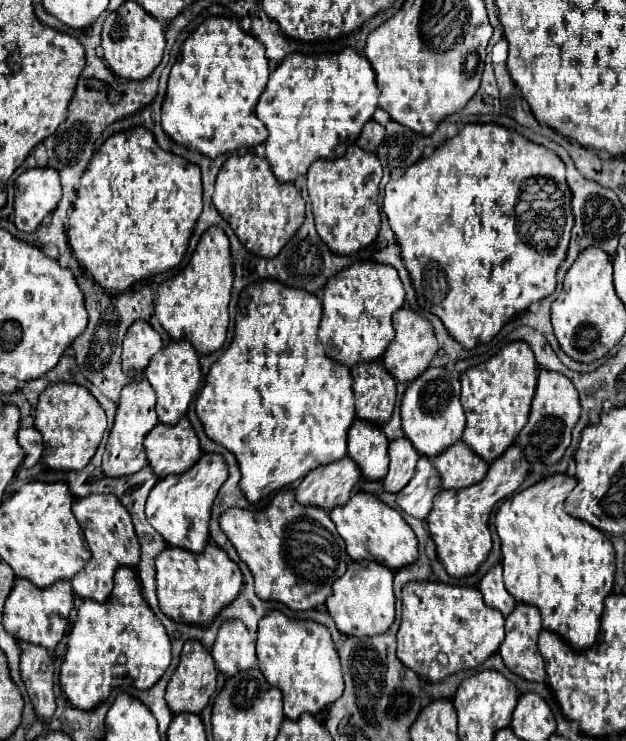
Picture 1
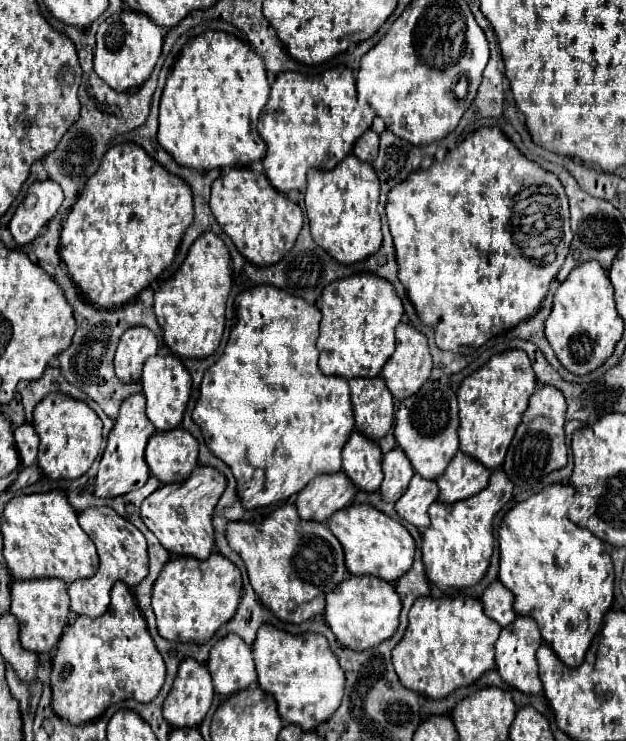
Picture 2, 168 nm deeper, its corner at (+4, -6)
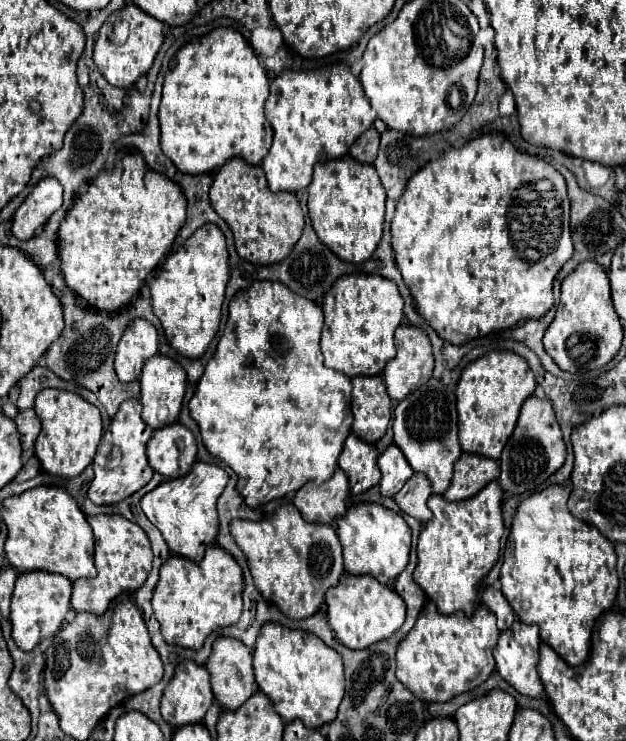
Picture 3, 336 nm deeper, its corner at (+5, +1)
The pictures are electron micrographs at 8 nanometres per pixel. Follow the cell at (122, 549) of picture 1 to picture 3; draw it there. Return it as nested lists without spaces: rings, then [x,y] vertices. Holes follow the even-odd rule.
[[[88,516],[88,524],[94,532],[94,566],[98,576],[94,580],[76,580],[72,584],[72,608],[76,612],[102,616],[118,594],[134,592],[146,580],[152,568],[152,548],[142,528],[122,516]]]

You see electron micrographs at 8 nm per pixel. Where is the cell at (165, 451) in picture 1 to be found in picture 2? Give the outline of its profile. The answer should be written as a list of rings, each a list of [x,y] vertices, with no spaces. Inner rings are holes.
[[[181,427],[155,433],[145,449],[145,461],[151,475],[161,483],[181,483],[197,467],[197,441]]]

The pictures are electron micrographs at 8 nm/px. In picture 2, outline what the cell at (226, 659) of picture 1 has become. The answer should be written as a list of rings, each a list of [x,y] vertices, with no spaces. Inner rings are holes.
[[[225,635],[215,643],[207,659],[207,669],[211,671],[215,691],[223,697],[245,689],[257,679],[251,647],[237,635]]]

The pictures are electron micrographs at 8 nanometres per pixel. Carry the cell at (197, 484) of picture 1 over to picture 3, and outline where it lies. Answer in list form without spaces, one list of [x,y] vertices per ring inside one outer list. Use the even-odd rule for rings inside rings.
[[[196,462],[186,476],[164,480],[152,492],[148,492],[140,504],[148,520],[160,530],[168,548],[174,554],[198,562],[204,556],[204,550],[216,540],[218,534],[216,500],[224,492],[226,484],[228,484],[226,470],[222,470],[216,464]]]

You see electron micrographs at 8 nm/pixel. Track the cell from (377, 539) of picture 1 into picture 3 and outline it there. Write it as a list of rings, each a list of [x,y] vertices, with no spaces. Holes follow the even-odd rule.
[[[364,502],[352,506],[344,516],[336,518],[338,538],[342,544],[344,570],[348,574],[370,574],[380,584],[390,584],[406,568],[410,554],[410,526],[404,518],[380,504]]]

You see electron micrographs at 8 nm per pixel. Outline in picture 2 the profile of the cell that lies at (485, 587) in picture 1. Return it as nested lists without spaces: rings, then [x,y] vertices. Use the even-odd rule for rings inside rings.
[[[493,581],[483,597],[481,597],[481,603],[483,603],[483,609],[485,613],[495,619],[501,627],[509,625],[511,619],[515,619],[515,611],[513,611],[513,599],[511,599],[511,593],[507,593],[507,587],[503,587],[499,581]]]

